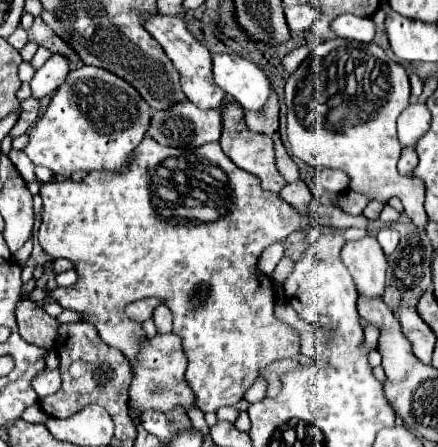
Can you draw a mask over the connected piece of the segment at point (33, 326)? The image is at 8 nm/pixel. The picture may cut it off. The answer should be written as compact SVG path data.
M19 301L17 309L17 325L19 325L19 335L37 347L43 347L51 351L55 347L55 337L57 337L57 327L59 321L49 317L35 301Z

